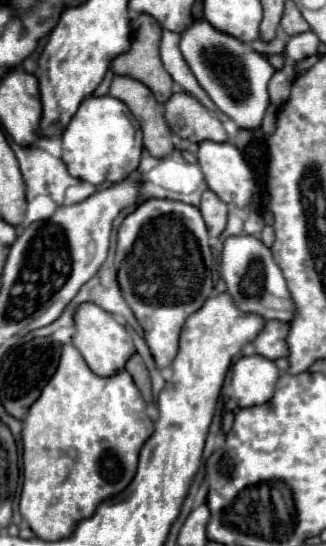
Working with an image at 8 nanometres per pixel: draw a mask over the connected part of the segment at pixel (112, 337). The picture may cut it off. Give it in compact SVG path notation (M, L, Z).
M83 302L83 306L77 306L73 320L75 320L73 346L81 352L87 366L99 376L111 376L123 370L127 358L135 354L135 346L129 332L119 322L115 322L109 312L95 306L93 302Z

